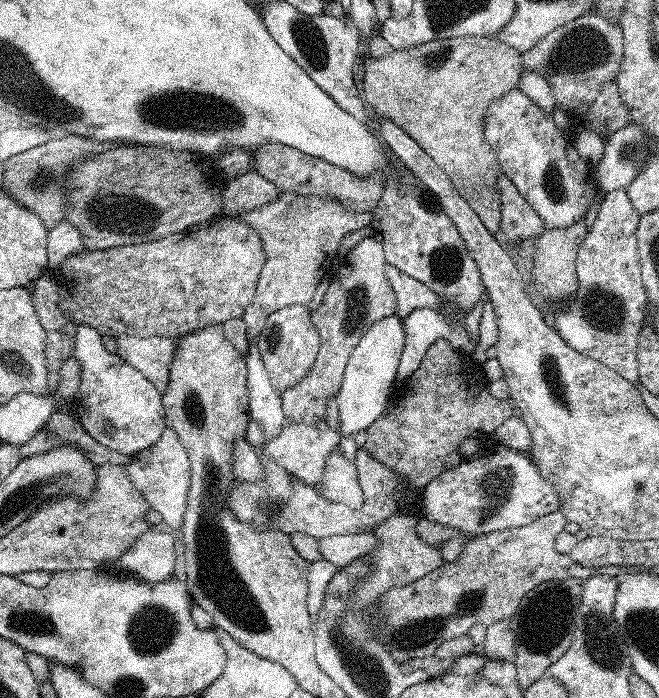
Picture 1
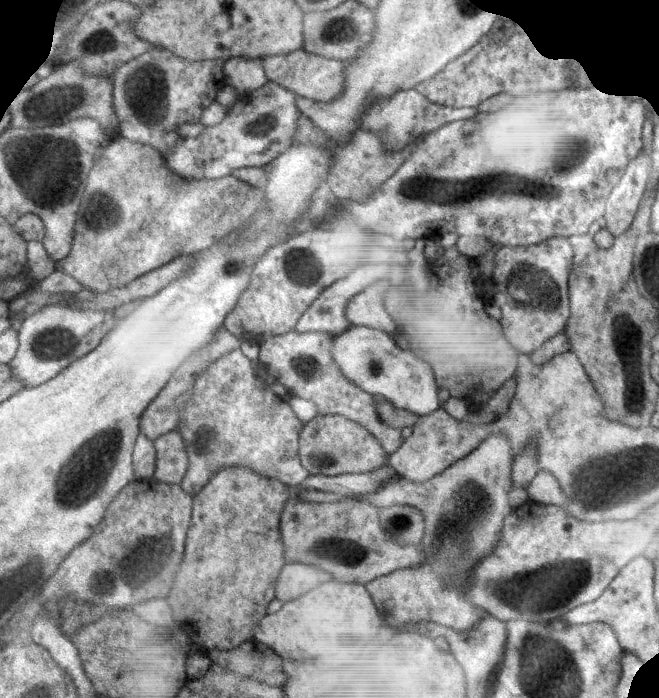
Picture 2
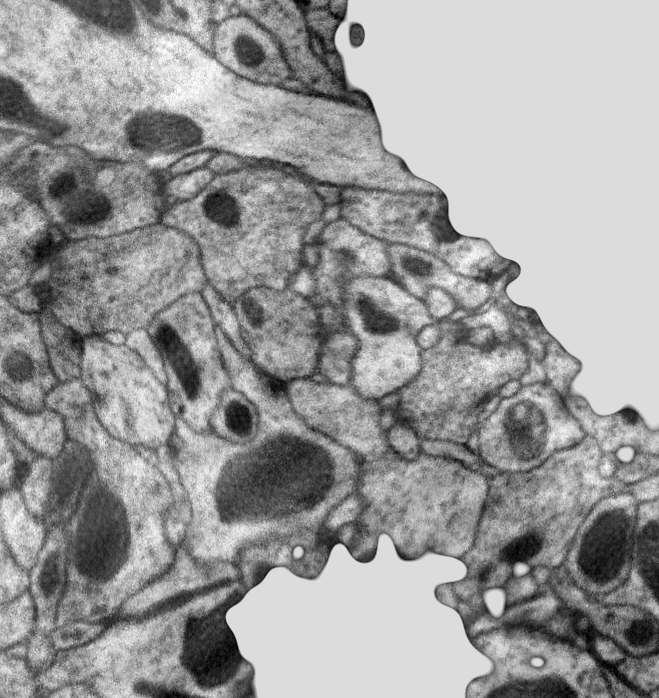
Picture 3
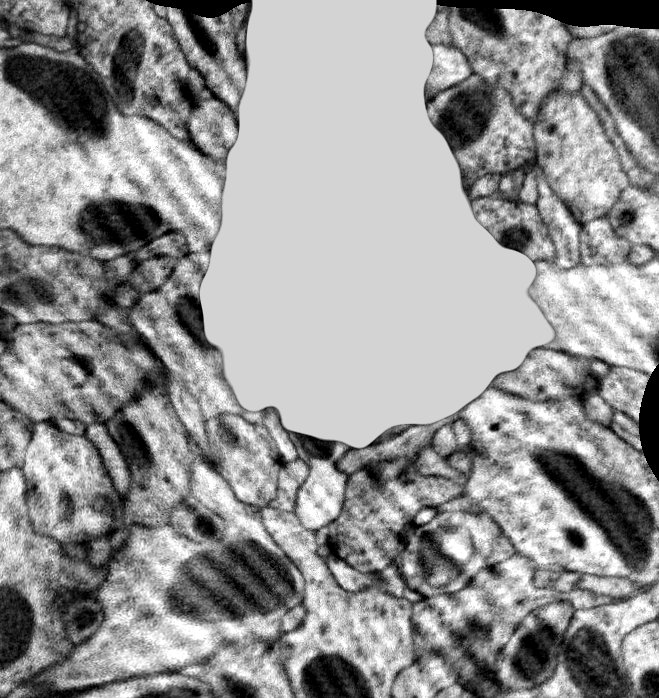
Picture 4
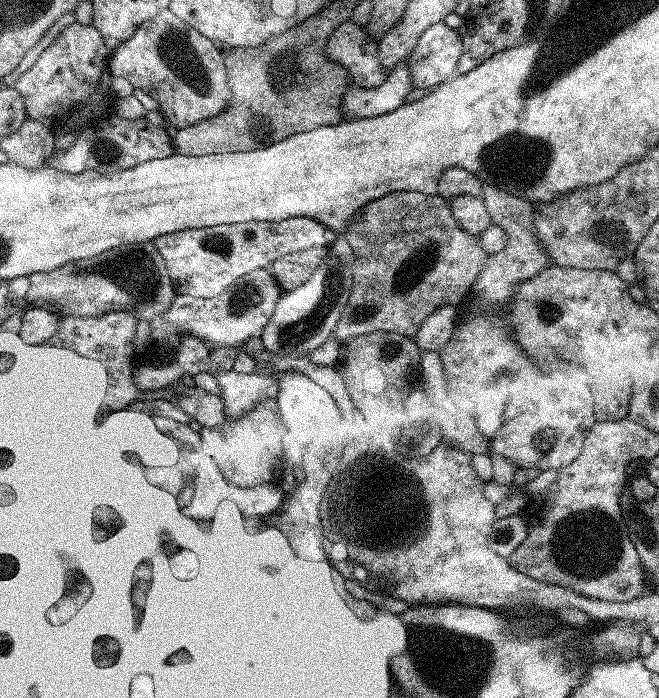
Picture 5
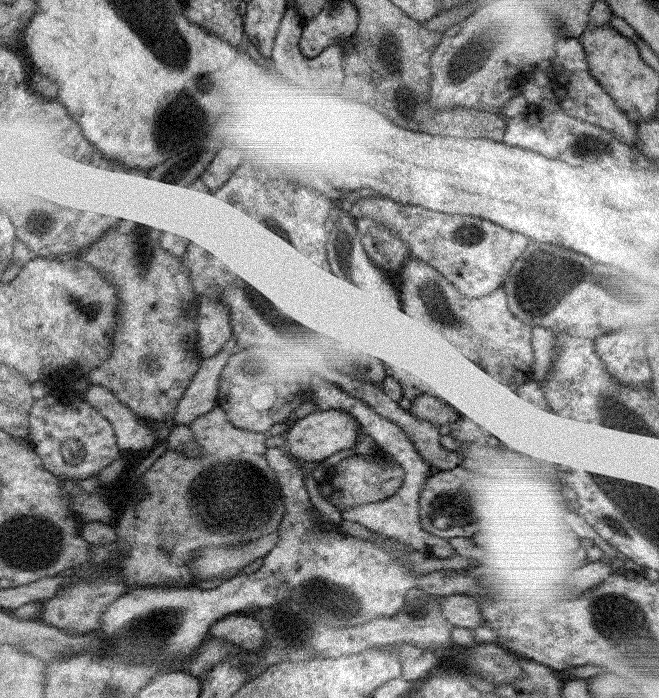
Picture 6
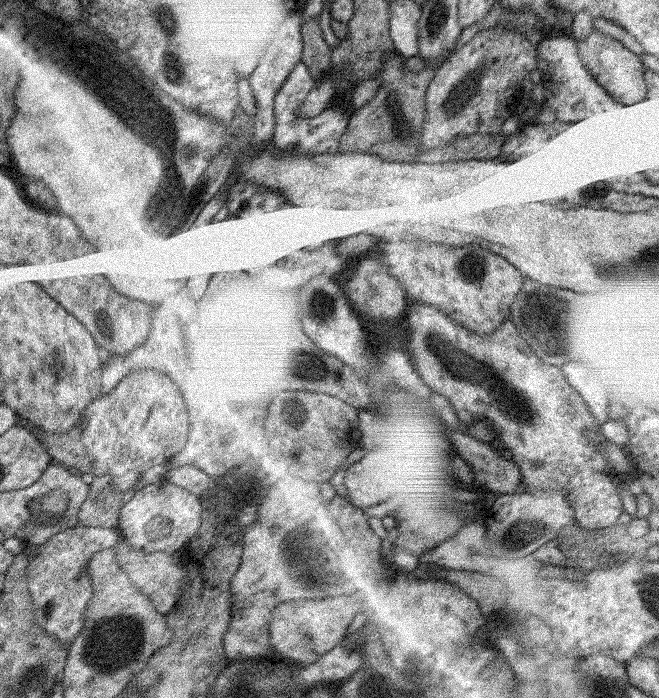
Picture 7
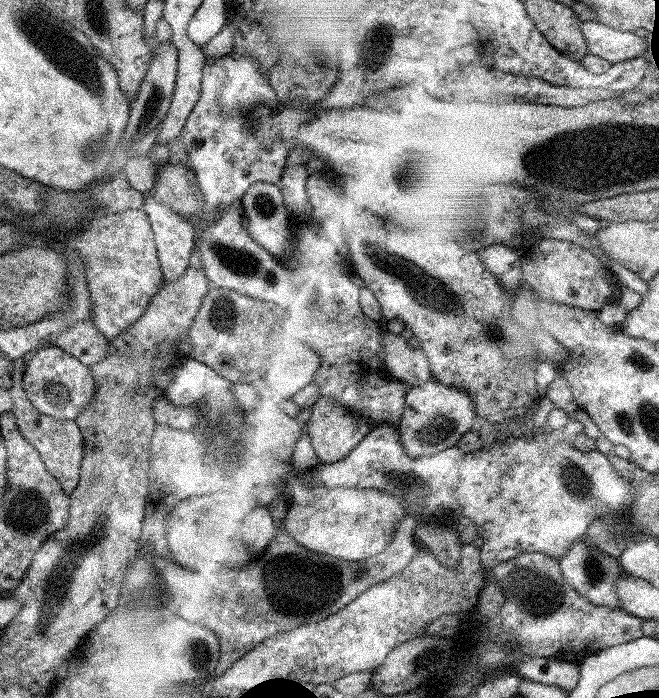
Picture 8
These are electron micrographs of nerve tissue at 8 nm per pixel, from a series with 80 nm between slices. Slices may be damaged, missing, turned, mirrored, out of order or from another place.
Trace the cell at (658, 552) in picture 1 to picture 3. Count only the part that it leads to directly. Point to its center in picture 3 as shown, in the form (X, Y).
(631, 470)

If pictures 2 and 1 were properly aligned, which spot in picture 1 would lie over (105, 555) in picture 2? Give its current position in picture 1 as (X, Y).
(105, 173)

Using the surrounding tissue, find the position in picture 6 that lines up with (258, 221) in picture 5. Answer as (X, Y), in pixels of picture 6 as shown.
(414, 206)

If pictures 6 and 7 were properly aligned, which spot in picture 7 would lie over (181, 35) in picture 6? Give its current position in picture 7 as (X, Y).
(167, 105)

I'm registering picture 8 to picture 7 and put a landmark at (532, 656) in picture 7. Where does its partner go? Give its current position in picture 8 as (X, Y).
(463, 556)

